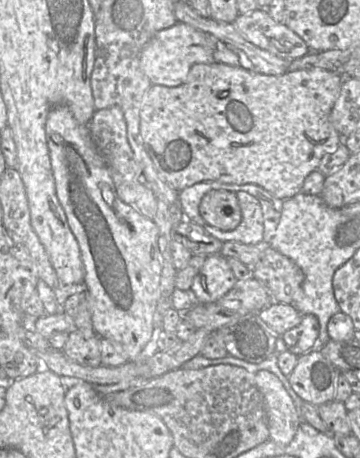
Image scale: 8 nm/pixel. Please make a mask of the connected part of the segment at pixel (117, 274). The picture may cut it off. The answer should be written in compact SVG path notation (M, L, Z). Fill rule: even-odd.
M59 104L51 108L45 122L45 131L46 131L47 146L49 149L52 171L55 180L56 194L64 209L68 225L72 233L74 234L80 248L81 260L84 268L83 286L84 286L84 292L87 295L87 301L91 312L94 332L99 337L110 338L112 340L119 342L122 345L129 360L145 361L141 359L141 352L144 349L144 347L148 344L148 342L150 342L154 330L158 327L154 322L154 317L158 305L158 300L160 298L160 284L161 284L162 258L158 246L159 229L155 224L155 222L153 221L153 219L143 216L137 209L123 202L119 198L110 171L103 157L97 150L94 142L92 141L92 138L88 130L88 126L79 123L73 116L71 110L66 105Z

